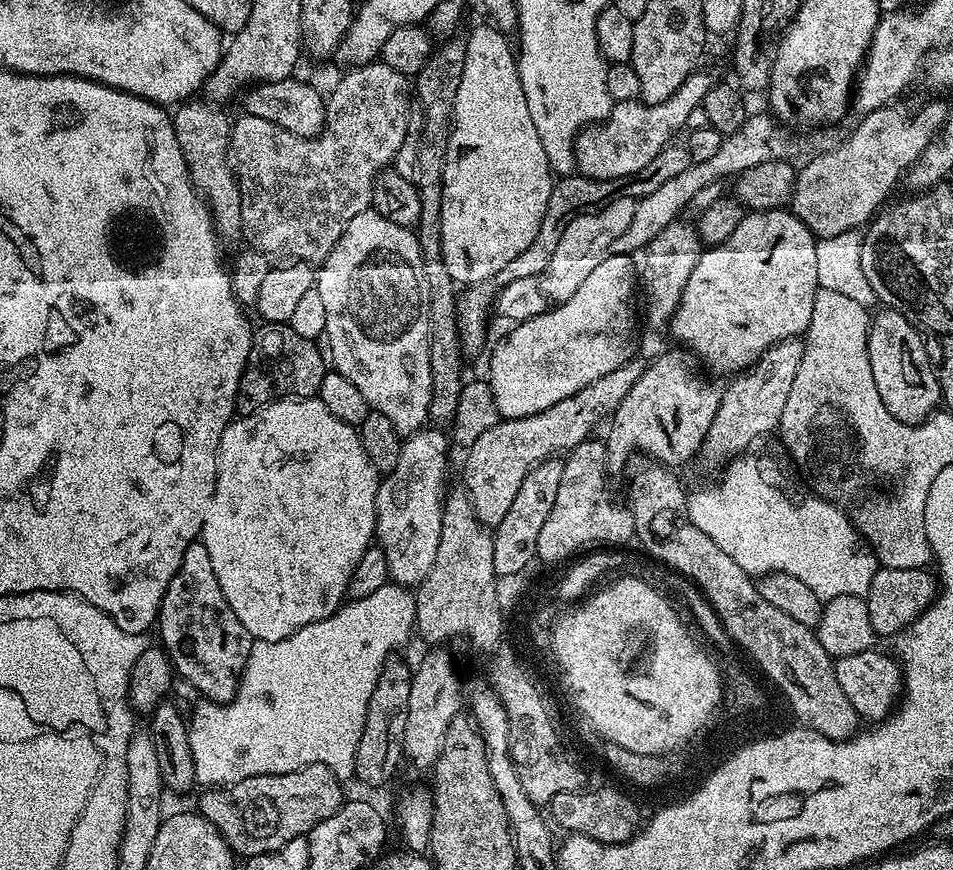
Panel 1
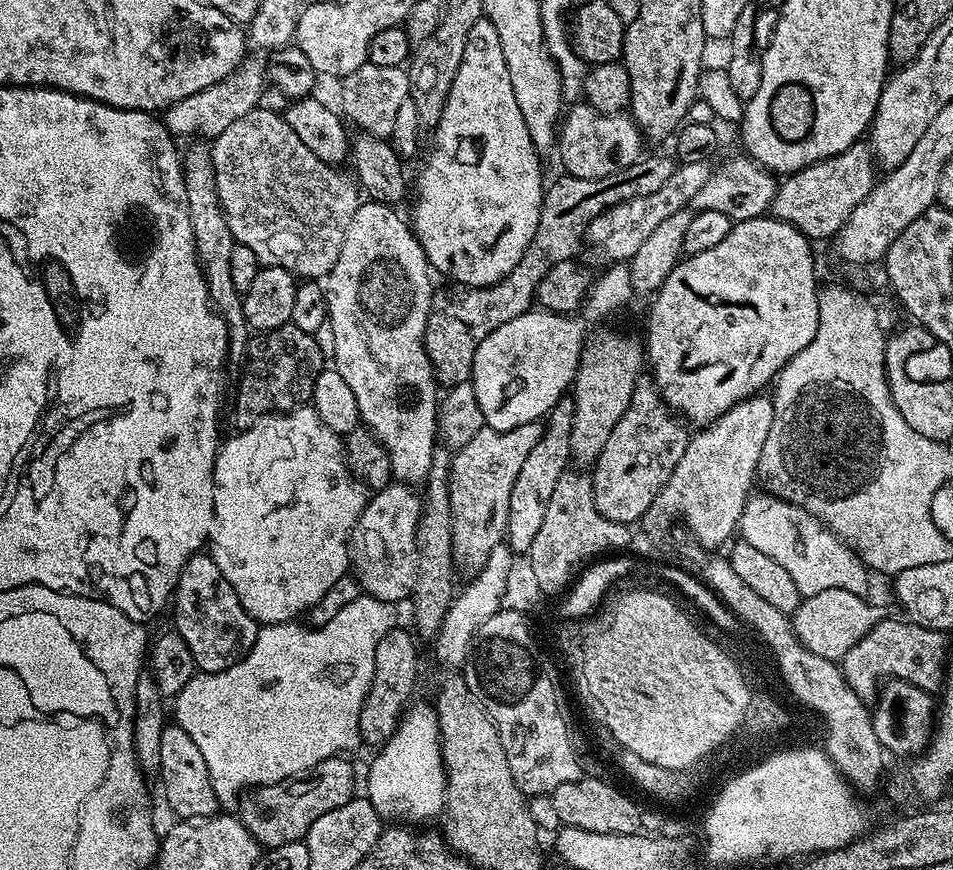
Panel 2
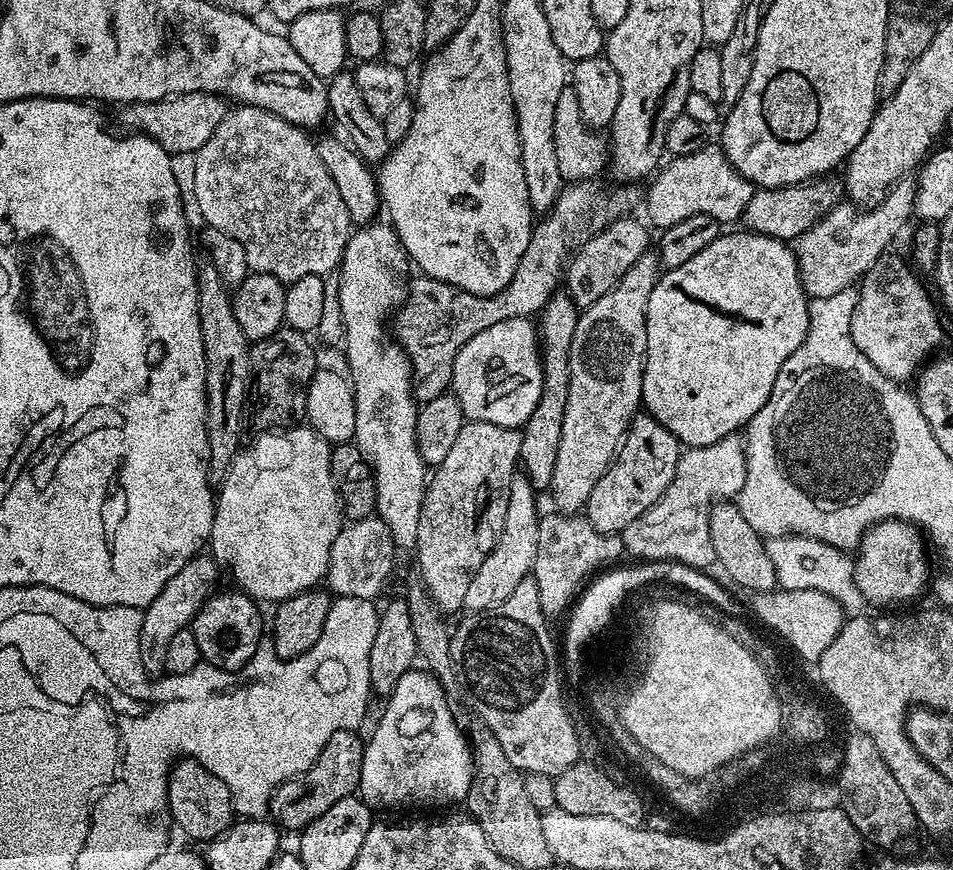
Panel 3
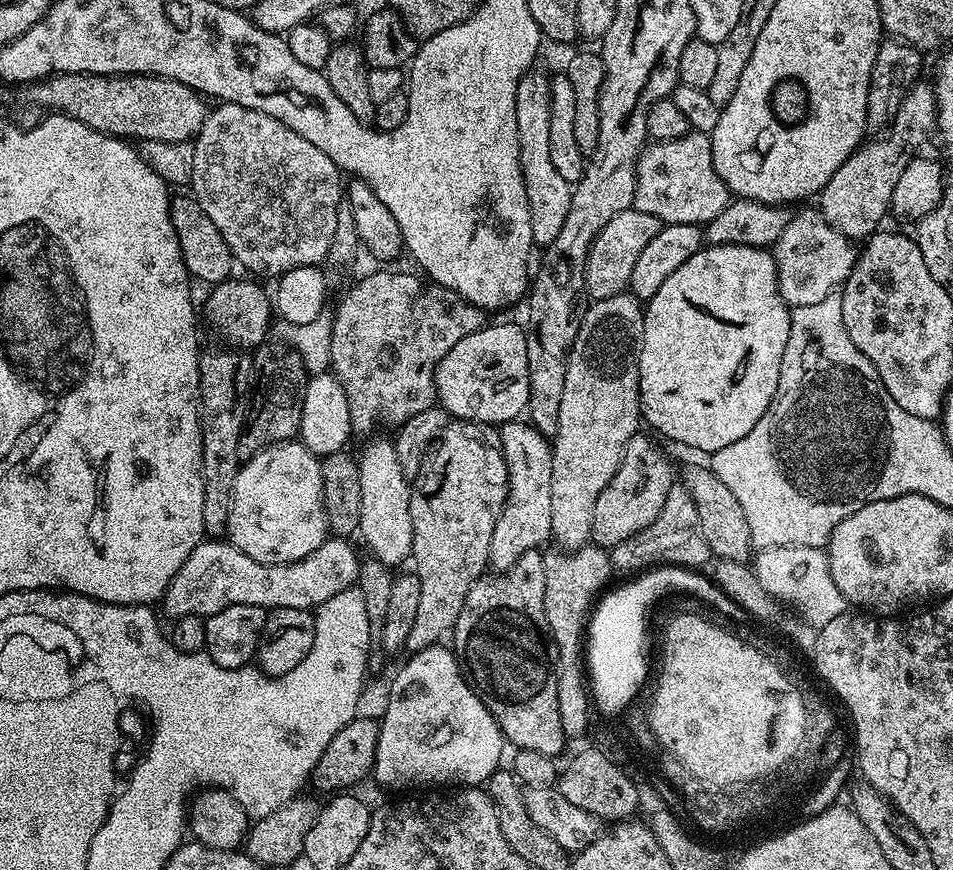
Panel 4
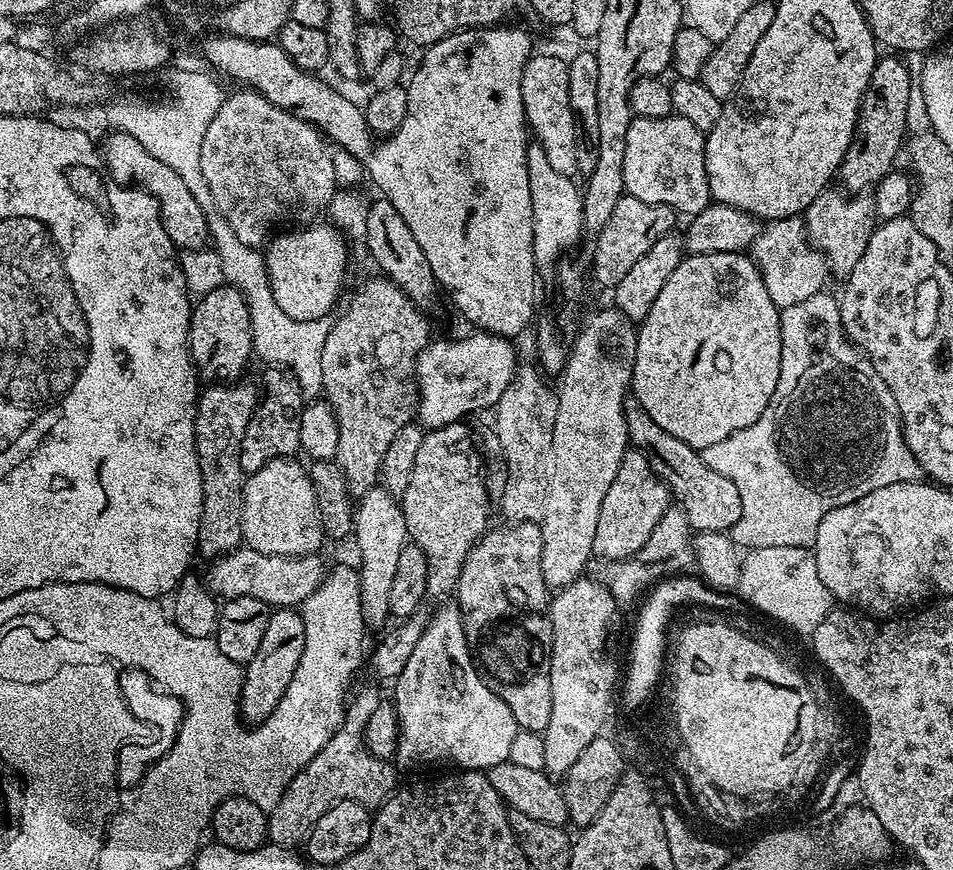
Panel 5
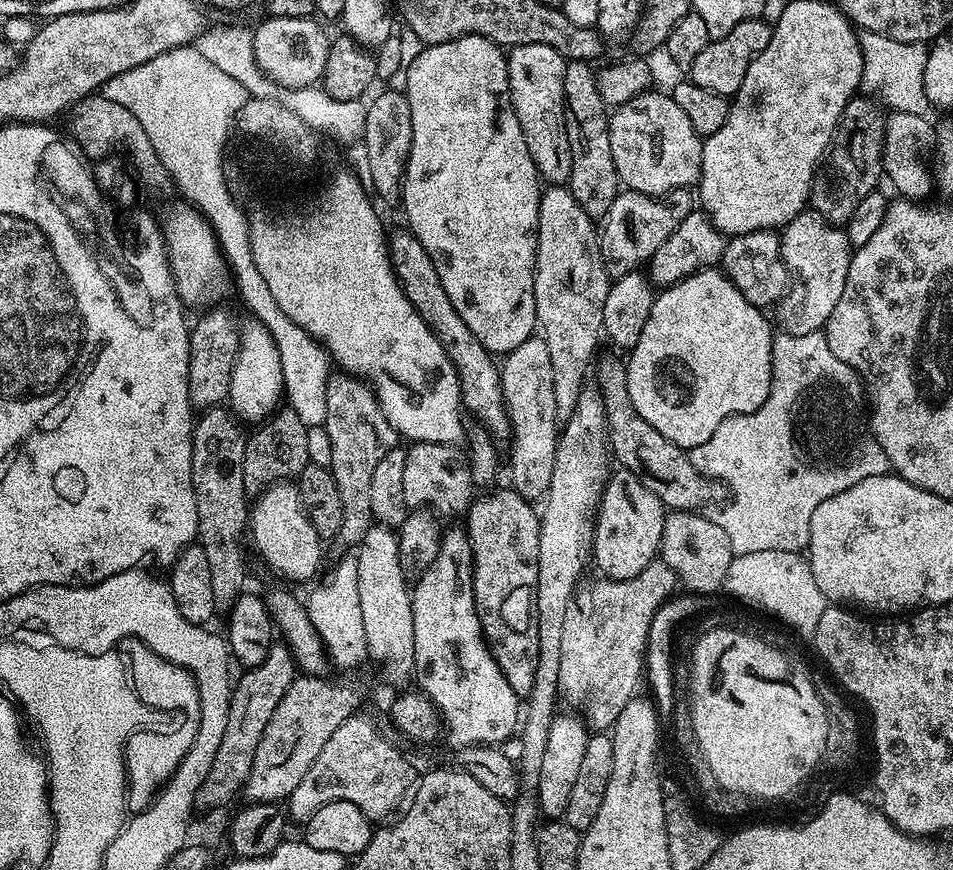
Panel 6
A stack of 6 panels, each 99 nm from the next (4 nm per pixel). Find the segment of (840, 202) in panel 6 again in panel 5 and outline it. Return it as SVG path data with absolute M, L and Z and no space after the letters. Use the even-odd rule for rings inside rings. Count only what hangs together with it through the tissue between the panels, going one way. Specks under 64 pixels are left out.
M884 54L877 59L874 70L870 74L868 88L864 91L864 97L860 103L860 113L856 119L856 129L852 135L850 146L840 163L838 180L841 180L843 191L848 194L864 194L875 189L876 184L890 171L893 171L896 155L901 155L906 144L908 127L908 104L912 101L914 91L914 72L903 64L901 57L896 54Z

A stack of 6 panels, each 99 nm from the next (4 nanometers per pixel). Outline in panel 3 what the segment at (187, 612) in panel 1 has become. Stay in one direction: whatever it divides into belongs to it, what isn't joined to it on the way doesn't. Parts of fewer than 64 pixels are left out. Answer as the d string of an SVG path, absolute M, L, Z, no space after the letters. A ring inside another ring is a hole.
M239 590L220 592L208 597L190 625L194 638L198 638L198 650L207 663L228 672L241 668L256 653L266 632L266 620L260 617L261 605Z

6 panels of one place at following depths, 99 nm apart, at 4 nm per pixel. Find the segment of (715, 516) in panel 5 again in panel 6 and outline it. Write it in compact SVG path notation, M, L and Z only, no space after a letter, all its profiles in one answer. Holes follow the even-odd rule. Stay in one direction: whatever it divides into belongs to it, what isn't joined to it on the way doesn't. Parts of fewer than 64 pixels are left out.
M616 356L599 357L600 365L596 368L595 387L600 389L604 417L608 427L608 447L615 463L620 468L629 468L638 474L650 490L664 503L665 509L677 512L693 512L704 510L707 504L715 500L723 501L726 489L718 480L700 475L700 471L690 462L688 452L678 447L666 434L658 434L638 410L634 410L634 402L630 402L628 389L628 365Z

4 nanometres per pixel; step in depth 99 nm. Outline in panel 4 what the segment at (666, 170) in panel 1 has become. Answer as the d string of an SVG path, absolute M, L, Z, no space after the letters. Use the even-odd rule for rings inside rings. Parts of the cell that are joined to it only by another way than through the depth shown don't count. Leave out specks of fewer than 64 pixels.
M372 272L369 276L362 277L341 298L340 306L336 312L334 311L334 315L332 316L332 333L330 334L330 358L332 359L332 363L330 365L330 372L331 375L336 375L333 376L335 383L340 384L342 390L346 392L346 402L350 404L352 431L357 437L374 431L379 424L399 426L406 423L414 414L422 414L422 410L430 410L437 403L436 368L442 362L442 358L446 358L446 354L450 350L454 350L454 346L458 346L458 342L462 342L462 338L466 338L466 334L476 332L479 328L485 327L485 313L481 309L474 307L470 302L463 300L454 289L447 288L441 284L425 283L419 275L416 276L411 276L408 272Z

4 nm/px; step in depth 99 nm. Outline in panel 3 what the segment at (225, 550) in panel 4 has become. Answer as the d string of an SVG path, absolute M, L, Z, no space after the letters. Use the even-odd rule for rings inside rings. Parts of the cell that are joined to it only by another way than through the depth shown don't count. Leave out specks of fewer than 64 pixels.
M373 514L345 523L341 527L338 538L334 538L334 546L330 550L326 588L333 597L349 596L375 601L376 596L384 592L392 571L396 568L398 549L386 522ZM204 554L197 555L195 560L190 560L186 566L182 566L182 570L178 570L178 574L174 574L174 578L170 578L170 582L162 586L162 594L158 594L158 598L154 598L154 602L150 602L150 606L143 609L140 657L144 673L148 678L160 678L165 675L164 663L166 650L170 647L170 638L174 638L178 630L191 625L200 607L205 604L209 596L213 595L217 587L215 586L216 579L219 578L221 569L215 559L205 556Z

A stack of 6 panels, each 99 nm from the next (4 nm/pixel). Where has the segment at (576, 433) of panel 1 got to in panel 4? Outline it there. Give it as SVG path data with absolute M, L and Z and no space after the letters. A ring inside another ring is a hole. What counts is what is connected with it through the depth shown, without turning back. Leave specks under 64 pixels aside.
M453 419L440 433L433 449L428 453L420 471L415 473L410 484L410 522L414 526L414 542L412 543L411 563L416 563L414 574L422 582L422 599L418 602L418 614L414 617L414 627L410 629L410 638L406 638L404 648L409 653L420 652L423 648L431 648L439 645L440 640L451 633L453 626L458 622L458 614L462 614L462 606L466 602L466 594L475 580L481 579L489 567L488 555L490 554L490 538L494 538L494 526L498 522L500 512L504 509L504 503L508 497L508 471L506 470L506 458L504 451L500 449L500 434L495 427L477 424L474 420Z

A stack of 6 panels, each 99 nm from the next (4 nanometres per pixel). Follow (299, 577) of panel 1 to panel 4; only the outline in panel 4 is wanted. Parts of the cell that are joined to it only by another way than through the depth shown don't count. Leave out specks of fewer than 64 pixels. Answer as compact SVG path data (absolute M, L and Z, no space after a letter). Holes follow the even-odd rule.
M288 440L285 444L272 444L254 454L249 460L243 461L240 473L236 475L226 540L238 550L242 550L242 554L250 554L254 562L263 564L298 562L314 554L314 550L318 550L318 546L322 546L322 542L329 539L328 519L322 494L321 457L309 445L308 449L306 445L300 443Z

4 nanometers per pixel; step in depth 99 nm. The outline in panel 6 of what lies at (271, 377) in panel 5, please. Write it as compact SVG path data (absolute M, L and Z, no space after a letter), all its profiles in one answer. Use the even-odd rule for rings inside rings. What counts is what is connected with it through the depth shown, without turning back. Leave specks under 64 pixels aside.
M277 407L276 411L257 428L260 429L253 436L251 433L245 439L242 458L242 482L250 498L259 498L266 489L291 481L299 476L302 469L313 459L312 444L308 441L310 429L298 419L298 414L294 414L292 408Z

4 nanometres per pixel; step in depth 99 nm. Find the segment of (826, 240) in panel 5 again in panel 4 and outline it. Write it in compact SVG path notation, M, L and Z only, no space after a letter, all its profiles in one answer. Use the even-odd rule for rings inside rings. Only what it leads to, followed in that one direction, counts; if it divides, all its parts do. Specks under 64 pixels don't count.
M918 82L906 94L898 114L883 133L884 140L870 141L871 139L869 139L867 143L857 148L850 158L846 158L846 162L842 162L842 166L838 166L838 170L834 170L834 178L830 178L830 182L826 182L826 186L818 194L820 215L824 217L829 226L837 228L843 236L847 236L853 242L867 240L883 225L880 223L883 222L884 215L886 217L889 215L892 206L894 186L897 185L902 170L906 170L906 166L912 161L913 155L917 151L916 144L922 143L927 138L928 131L933 131L937 127L936 89L931 83L924 83Z

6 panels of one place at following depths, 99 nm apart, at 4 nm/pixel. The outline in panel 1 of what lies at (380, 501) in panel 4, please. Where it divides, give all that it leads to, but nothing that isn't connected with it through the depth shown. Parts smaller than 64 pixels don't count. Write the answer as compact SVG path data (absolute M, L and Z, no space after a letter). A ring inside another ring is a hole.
M371 210L350 218L350 222L344 227L344 233L338 238L334 250L330 250L328 257L319 265L316 273L316 286L318 294L322 294L322 303L326 309L326 330L324 336L326 343L332 351L330 361L335 371L341 372L366 398L369 409L373 412L386 414L390 422L394 422L394 430L400 432L401 437L407 438L413 432L419 432L429 423L428 411L430 410L430 398L432 387L430 386L430 346L428 345L428 319L430 318L430 286L426 286L426 270L422 270L422 258L420 257L420 243L416 240L415 231L412 228L403 228L386 218L382 214Z

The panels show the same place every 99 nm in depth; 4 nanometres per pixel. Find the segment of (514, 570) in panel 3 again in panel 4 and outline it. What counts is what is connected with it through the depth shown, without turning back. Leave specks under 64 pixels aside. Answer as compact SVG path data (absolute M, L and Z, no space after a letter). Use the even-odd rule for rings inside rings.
M513 422L499 425L500 449L504 451L506 458L506 470L508 471L508 497L504 503L504 509L500 512L498 522L494 526L494 538L490 538L490 554L488 563L491 571L503 574L522 558L522 554L535 552L540 544L549 543L552 540L552 527L550 526L550 474L552 473L552 445L549 437L538 431L531 422Z

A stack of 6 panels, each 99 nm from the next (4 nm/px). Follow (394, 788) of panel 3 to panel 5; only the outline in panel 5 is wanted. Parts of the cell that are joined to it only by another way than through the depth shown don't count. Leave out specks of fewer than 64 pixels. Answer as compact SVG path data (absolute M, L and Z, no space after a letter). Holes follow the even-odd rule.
M448 602L445 608L429 615L426 630L422 638L418 638L418 646L414 646L414 654L410 654L406 670L402 670L402 674L394 681L394 688L398 725L397 761L401 760L404 764L440 764L445 760L448 764L456 764L452 766L460 770L487 770L508 759L511 742L518 731L514 714L510 714L510 706L502 702L495 687L482 675L474 653L468 646L462 614L455 603Z

